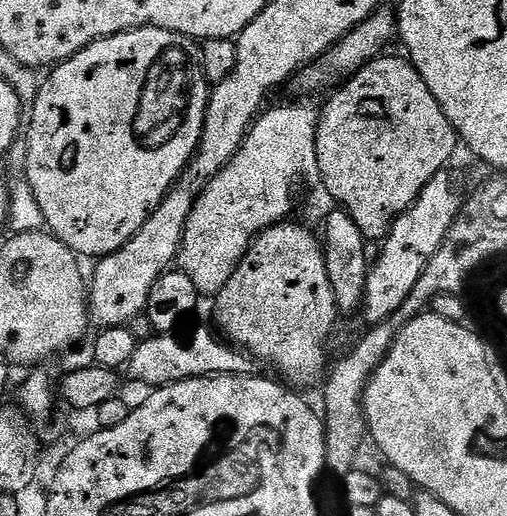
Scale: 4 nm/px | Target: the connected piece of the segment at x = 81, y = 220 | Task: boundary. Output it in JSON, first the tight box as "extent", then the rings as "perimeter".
{"extent":[24,27,211,259],"perimeter":[[[147,27],[132,29],[114,37],[102,37],[100,41],[91,43],[86,49],[81,49],[69,60],[61,62],[48,74],[49,82],[40,86],[37,98],[32,102],[33,114],[27,117],[27,133],[24,159],[27,161],[27,179],[34,189],[35,200],[45,220],[44,228],[60,239],[78,258],[93,257],[100,259],[110,257],[119,251],[147,223],[147,219],[165,200],[169,190],[177,184],[182,173],[192,162],[197,146],[201,143],[201,132],[205,129],[205,113],[209,109],[211,86],[205,78],[205,69],[201,65],[202,46],[192,37],[184,37],[166,29]]]}

